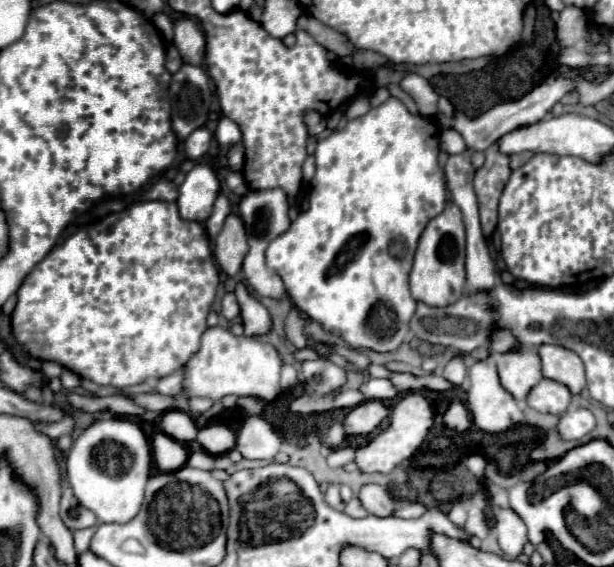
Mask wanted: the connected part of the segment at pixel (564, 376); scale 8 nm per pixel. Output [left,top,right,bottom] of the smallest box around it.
[537,345,585,395]

